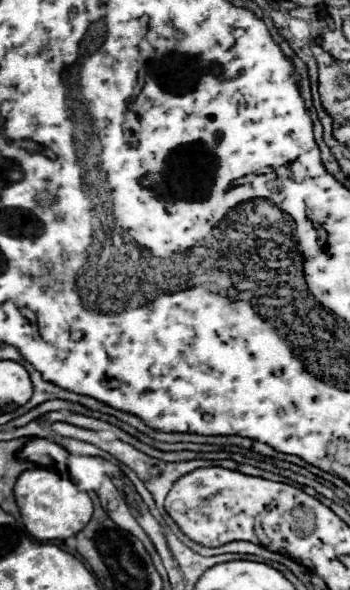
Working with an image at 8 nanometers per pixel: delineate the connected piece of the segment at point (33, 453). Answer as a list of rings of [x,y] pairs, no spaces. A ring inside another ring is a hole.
[[[33,438],[29,440],[19,452],[17,452],[19,458],[23,460],[29,460],[33,464],[41,464],[43,468],[47,468],[49,464],[55,466],[57,472],[65,472],[67,468],[67,450],[61,448],[59,444],[51,442],[51,440],[45,440],[45,438]]]

